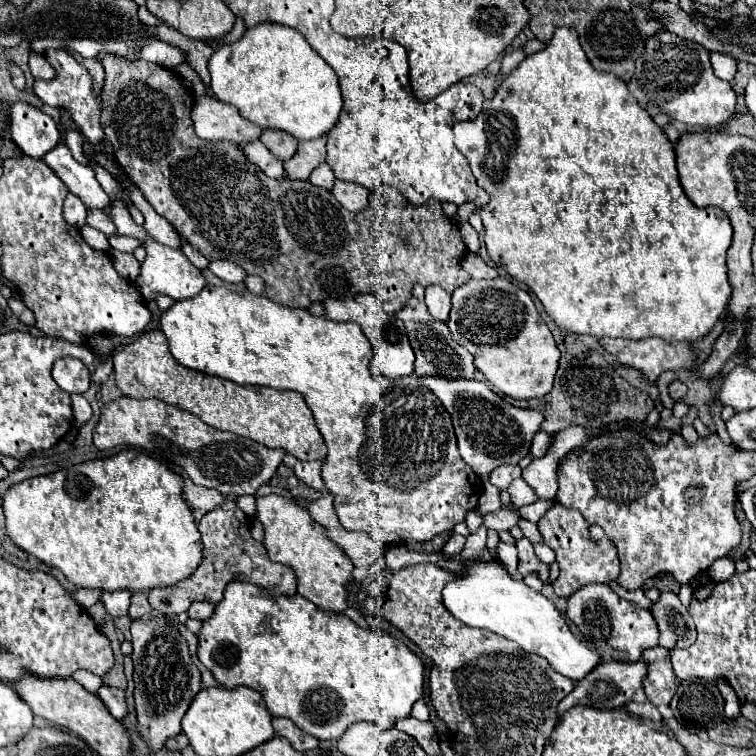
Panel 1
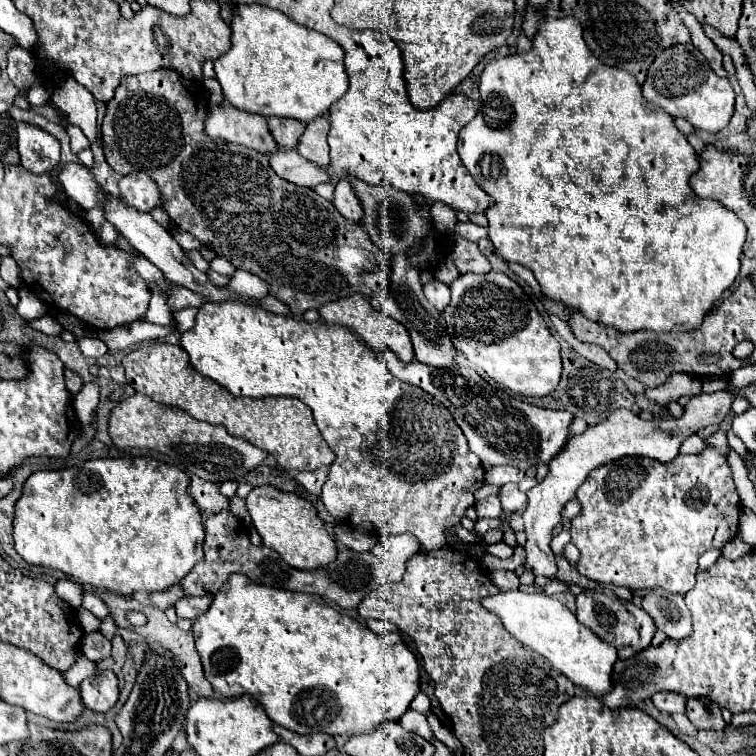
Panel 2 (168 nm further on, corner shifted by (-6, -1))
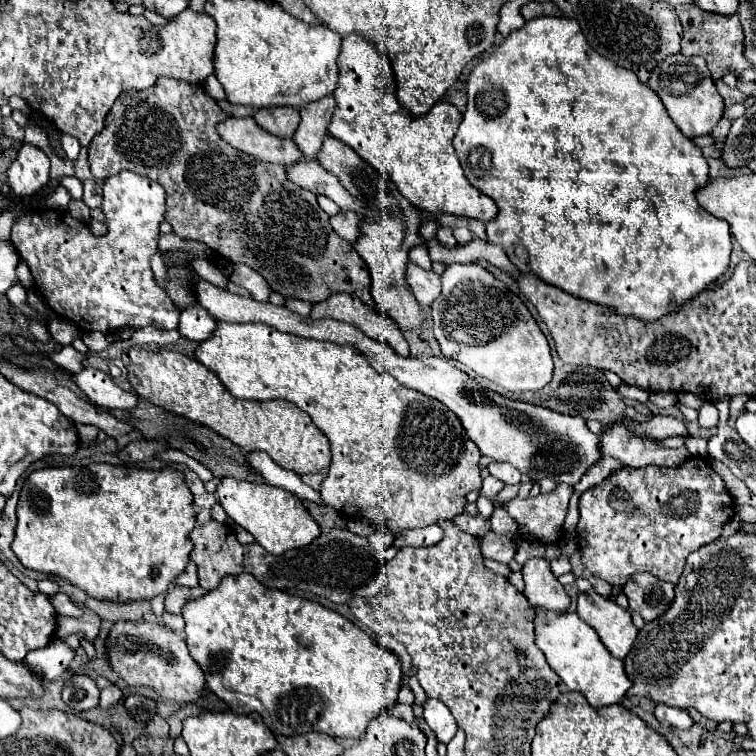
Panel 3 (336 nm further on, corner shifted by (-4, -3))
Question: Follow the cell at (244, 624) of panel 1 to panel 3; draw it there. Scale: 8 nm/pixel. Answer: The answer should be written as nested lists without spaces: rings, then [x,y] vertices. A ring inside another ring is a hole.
[[[241,573],[237,577],[225,577],[217,589],[209,591],[207,595],[203,597],[197,597],[197,599],[191,599],[183,605],[183,611],[181,611],[183,619],[185,619],[185,635],[187,635],[187,649],[191,653],[191,657],[199,663],[201,671],[205,673],[205,681],[207,681],[207,687],[219,697],[223,699],[231,709],[233,713],[241,713],[241,715],[247,715],[247,713],[259,713],[263,715],[265,719],[265,725],[273,731],[273,733],[281,733],[281,735],[305,735],[309,731],[321,731],[329,737],[351,737],[351,739],[359,739],[369,721],[373,721],[383,709],[391,707],[395,701],[397,701],[397,693],[401,689],[401,663],[397,659],[395,653],[391,651],[385,651],[381,649],[365,631],[361,631],[357,625],[353,625],[349,619],[345,619],[343,615],[339,615],[337,611],[333,609],[327,609],[323,607],[321,603],[315,603],[315,601],[309,601],[309,599],[303,599],[303,597],[297,597],[297,595],[289,595],[285,591],[279,591],[279,589],[269,589],[265,585],[261,585],[253,575],[249,573]]]

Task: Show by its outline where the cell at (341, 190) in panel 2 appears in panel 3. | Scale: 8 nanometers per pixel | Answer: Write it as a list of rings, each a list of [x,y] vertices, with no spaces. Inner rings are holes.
[[[341,211],[339,215],[331,217],[329,223],[331,223],[333,231],[335,231],[341,239],[345,239],[345,241],[349,241],[349,243],[355,243],[355,241],[359,239],[359,235],[361,235],[361,229],[359,229],[361,217],[359,217],[359,215],[353,215],[351,211]]]

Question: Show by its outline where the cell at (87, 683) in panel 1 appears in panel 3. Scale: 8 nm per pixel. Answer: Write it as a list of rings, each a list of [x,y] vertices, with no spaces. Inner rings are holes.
[[[53,641],[47,647],[33,649],[25,655],[23,663],[43,679],[55,679],[67,673],[67,667],[73,659],[73,649],[63,641]],[[55,647],[55,649],[53,649]]]

